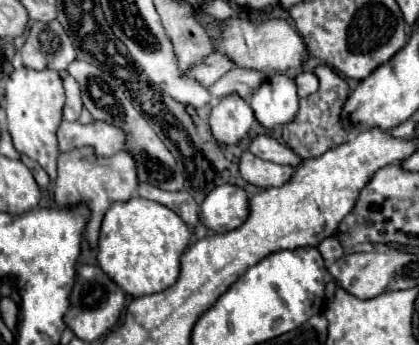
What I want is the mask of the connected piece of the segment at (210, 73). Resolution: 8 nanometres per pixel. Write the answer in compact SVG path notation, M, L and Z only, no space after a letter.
M215 51L215 53L211 53L199 67L195 67L195 71L187 71L185 75L187 77L193 77L193 79L197 79L199 83L203 83L203 85L213 85L217 79L221 79L229 69L233 69L235 67L235 63L227 57L227 55L223 55L221 51Z

